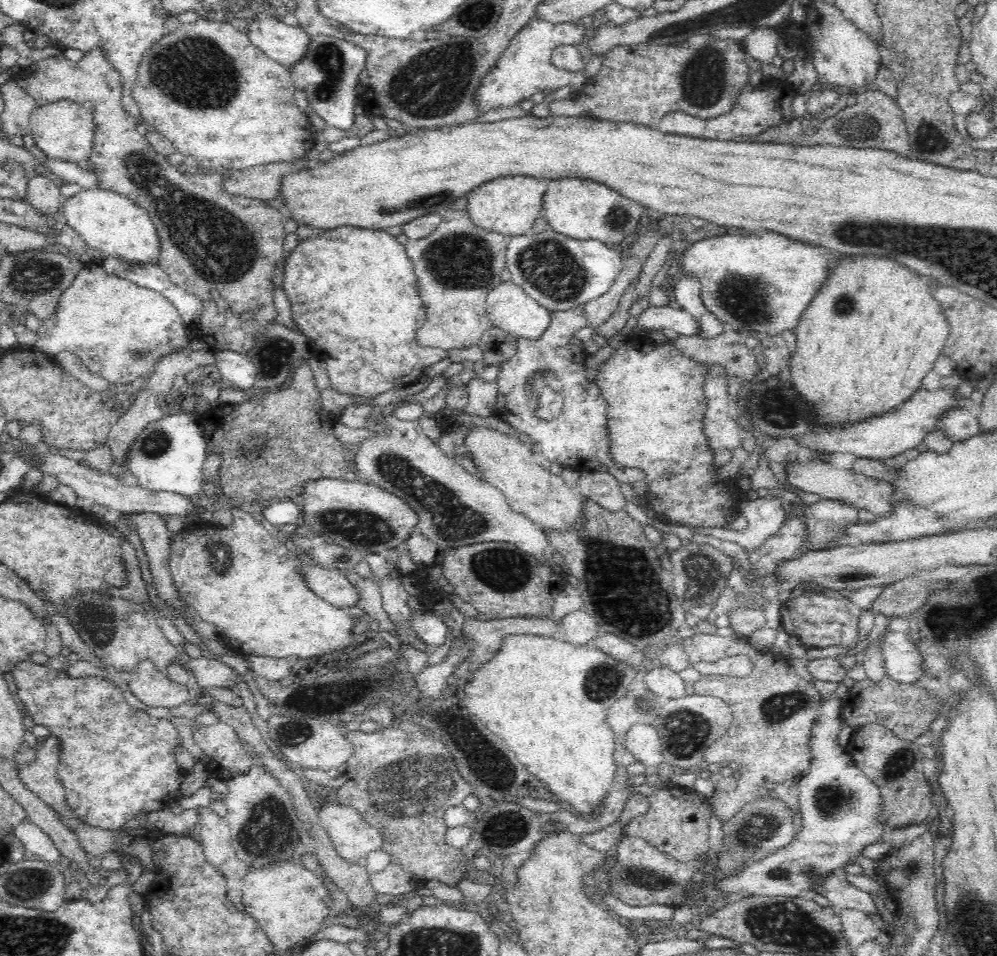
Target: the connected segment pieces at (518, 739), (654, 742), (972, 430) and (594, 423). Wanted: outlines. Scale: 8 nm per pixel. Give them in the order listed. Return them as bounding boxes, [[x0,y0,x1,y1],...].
[[462,634,639,819],[624,724,663,767],[937,407,980,443],[494,306,643,485]]

